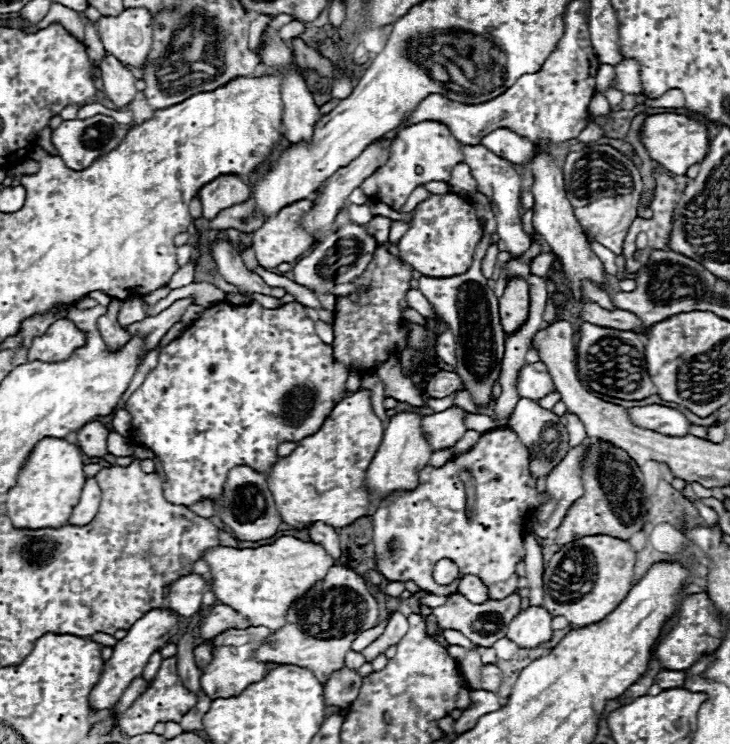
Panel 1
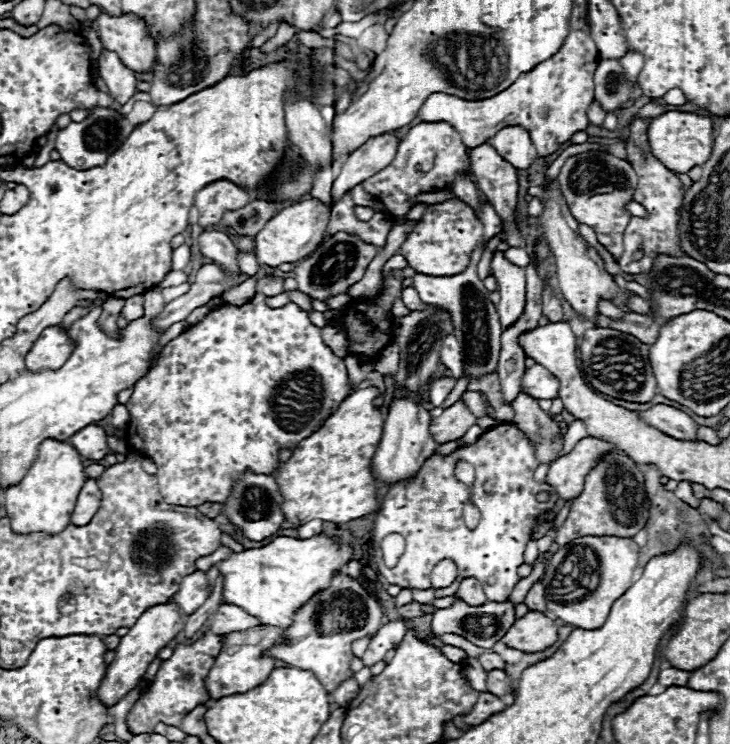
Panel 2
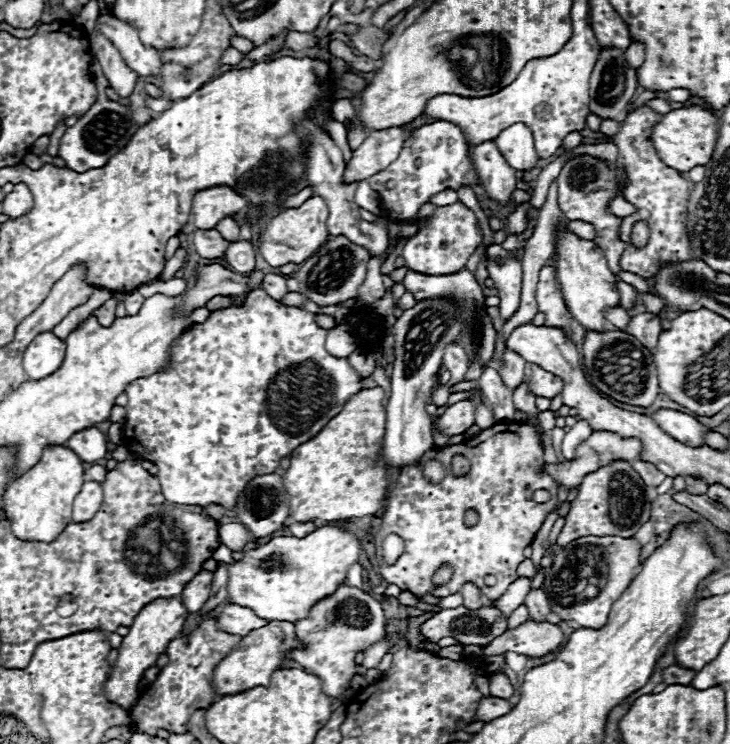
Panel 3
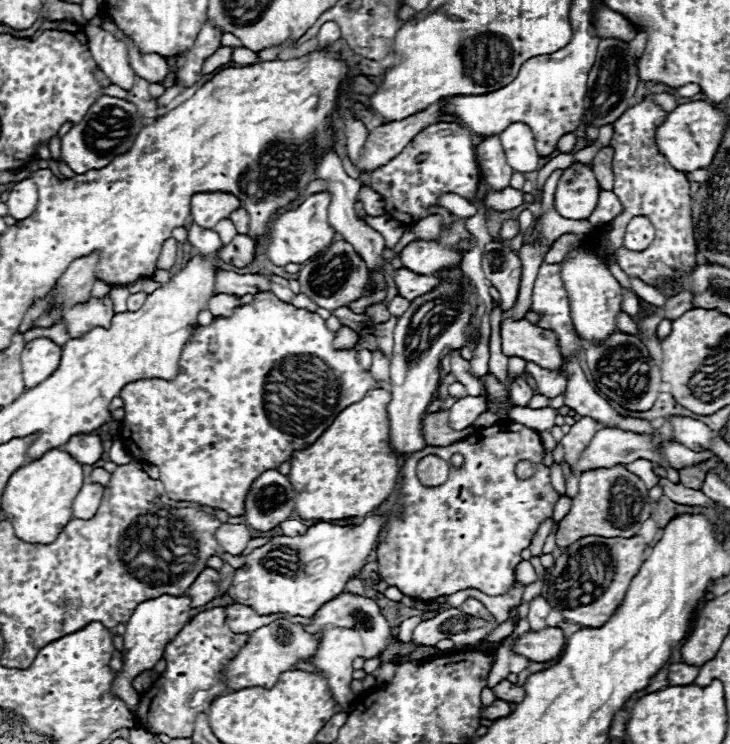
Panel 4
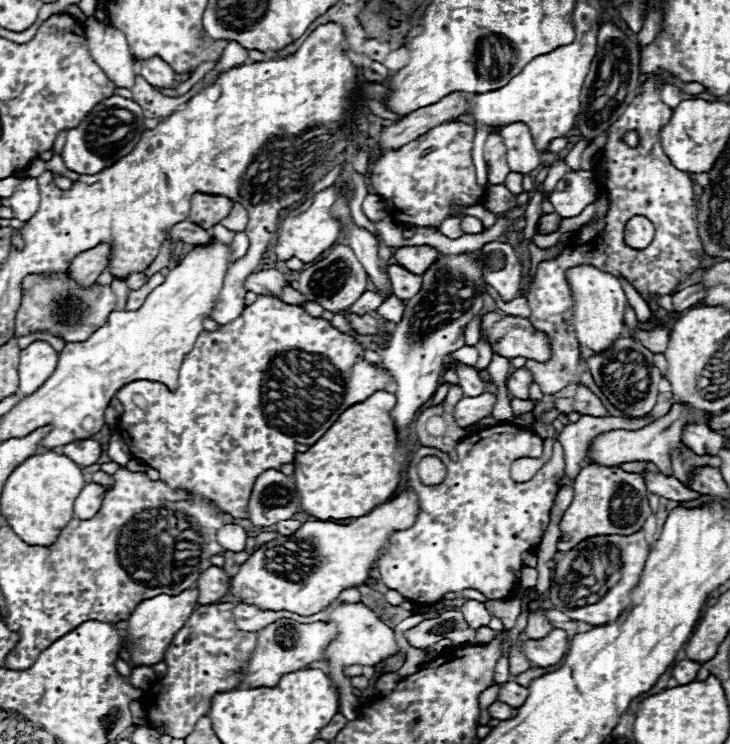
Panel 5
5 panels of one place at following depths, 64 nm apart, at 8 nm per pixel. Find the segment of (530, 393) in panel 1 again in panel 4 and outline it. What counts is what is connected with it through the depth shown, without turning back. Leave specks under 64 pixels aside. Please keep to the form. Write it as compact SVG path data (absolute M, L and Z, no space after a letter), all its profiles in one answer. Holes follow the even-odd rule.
M534 362L526 364L526 372L532 374L532 378L536 380L536 392L546 396L546 398L554 398L558 394L562 394L566 390L566 376L560 372L550 372L544 370L540 366L536 366Z

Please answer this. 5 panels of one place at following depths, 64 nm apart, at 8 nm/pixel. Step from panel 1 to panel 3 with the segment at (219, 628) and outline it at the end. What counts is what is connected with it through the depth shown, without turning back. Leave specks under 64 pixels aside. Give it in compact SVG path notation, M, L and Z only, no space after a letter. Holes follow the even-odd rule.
M226 604L218 614L218 628L230 634L238 634L238 636L244 636L250 630L262 628L266 624L268 622L258 618L252 610L236 606L236 604Z

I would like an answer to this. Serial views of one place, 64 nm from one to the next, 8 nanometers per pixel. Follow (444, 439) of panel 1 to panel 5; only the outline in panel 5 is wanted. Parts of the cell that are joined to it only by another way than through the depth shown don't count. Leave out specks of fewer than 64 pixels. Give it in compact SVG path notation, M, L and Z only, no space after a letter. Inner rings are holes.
M484 392L480 396L464 396L458 404L456 404L456 410L454 410L454 418L456 418L456 424L460 428L466 428L466 426L472 426L474 422L486 418L492 414L492 408L496 404L496 396L492 392Z

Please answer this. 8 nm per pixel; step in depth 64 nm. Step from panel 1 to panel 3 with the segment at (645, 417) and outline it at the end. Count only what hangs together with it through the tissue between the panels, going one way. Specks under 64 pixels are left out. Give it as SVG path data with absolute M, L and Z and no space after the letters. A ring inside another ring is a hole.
M660 408L654 414L650 414L650 418L672 438L676 438L678 442L684 442L688 446L702 446L704 444L704 430L706 426L702 426L696 418L678 412L678 410L668 410L668 408Z

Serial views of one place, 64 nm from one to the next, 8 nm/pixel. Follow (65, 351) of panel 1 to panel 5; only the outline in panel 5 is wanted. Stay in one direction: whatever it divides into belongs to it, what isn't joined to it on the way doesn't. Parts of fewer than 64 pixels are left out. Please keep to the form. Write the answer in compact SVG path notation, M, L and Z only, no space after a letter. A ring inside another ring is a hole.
M36 340L24 350L20 350L20 366L18 366L20 392L22 394L36 392L50 378L56 364L58 352L48 342Z

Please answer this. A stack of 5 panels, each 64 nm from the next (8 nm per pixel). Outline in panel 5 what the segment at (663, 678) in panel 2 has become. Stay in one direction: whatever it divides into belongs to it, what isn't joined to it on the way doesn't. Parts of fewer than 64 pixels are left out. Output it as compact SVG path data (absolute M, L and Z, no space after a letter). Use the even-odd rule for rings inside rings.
M680 660L676 662L676 666L672 668L672 678L682 686L682 684L688 684L692 680L696 680L696 674L700 670L700 662L692 662L692 660Z

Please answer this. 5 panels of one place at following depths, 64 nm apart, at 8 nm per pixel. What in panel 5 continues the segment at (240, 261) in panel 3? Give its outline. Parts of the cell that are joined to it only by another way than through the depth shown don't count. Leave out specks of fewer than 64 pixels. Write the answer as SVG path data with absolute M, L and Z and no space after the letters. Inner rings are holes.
M236 232L234 234L234 240L232 240L232 262L236 262L236 260L240 260L244 254L246 254L246 250L248 250L248 246L250 246L250 242L248 242L248 236L246 236L246 232Z

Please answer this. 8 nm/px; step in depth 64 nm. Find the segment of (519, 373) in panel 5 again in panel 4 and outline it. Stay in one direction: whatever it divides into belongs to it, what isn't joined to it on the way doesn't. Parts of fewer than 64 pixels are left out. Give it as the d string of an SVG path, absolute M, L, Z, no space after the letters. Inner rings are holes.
M524 374L510 384L510 390L508 390L508 392L510 392L510 402L512 402L514 406L522 406L522 408L526 408L528 402L530 402L530 398L534 396L532 388L526 384Z

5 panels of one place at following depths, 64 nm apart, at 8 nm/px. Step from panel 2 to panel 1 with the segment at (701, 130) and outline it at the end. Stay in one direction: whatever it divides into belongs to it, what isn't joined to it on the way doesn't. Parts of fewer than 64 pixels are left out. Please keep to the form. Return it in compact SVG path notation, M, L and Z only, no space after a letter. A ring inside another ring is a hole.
M656 114L656 116L648 116L642 122L640 142L648 150L650 160L656 162L656 164L660 164L672 176L684 176L686 170L692 164L700 162L706 156L708 148L710 148L706 126L702 126L698 120L692 120L692 118L680 116L680 114Z

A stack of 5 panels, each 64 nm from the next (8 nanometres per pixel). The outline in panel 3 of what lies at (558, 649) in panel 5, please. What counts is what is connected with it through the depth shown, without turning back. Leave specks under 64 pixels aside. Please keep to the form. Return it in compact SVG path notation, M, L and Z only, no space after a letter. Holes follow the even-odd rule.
M528 618L524 624L520 624L514 630L504 632L500 638L496 638L492 644L484 648L486 656L502 654L506 650L524 654L524 656L544 656L548 652L554 652L562 642L562 630L558 624L550 622L536 622Z

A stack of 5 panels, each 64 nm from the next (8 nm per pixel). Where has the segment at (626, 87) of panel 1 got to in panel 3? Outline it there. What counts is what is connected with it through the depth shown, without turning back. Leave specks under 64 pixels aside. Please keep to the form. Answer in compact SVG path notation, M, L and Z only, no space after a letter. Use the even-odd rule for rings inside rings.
M632 44L632 46L626 50L624 58L626 58L628 66L632 66L634 70L638 70L638 68L644 64L644 48L642 48L642 44Z

